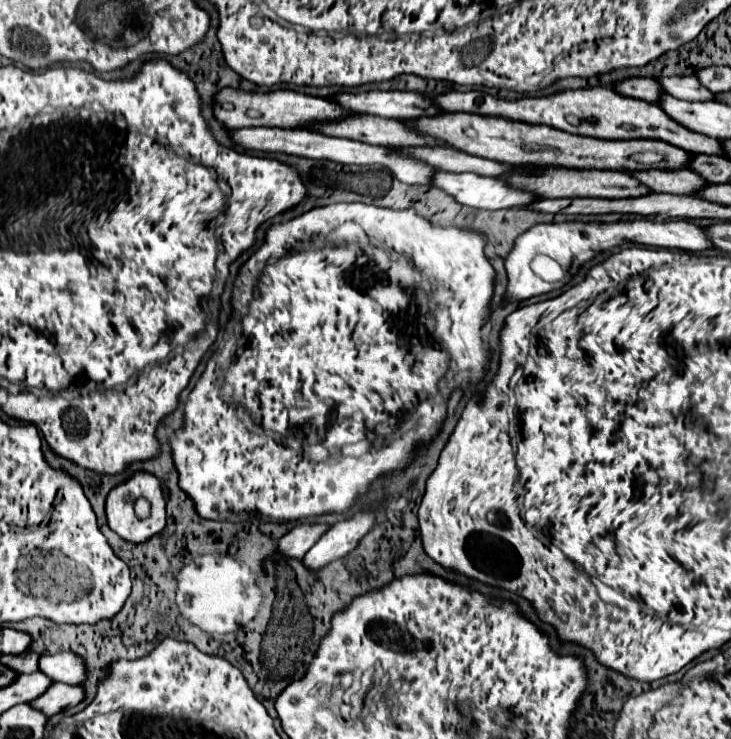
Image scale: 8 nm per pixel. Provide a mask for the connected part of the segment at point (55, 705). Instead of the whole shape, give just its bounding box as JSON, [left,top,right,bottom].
[30,683,86,717]

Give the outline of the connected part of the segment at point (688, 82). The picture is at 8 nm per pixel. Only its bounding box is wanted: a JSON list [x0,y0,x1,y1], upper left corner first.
[658,77,714,101]

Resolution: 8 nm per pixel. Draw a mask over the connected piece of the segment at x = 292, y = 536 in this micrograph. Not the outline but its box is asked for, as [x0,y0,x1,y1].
[280,523,330,559]

